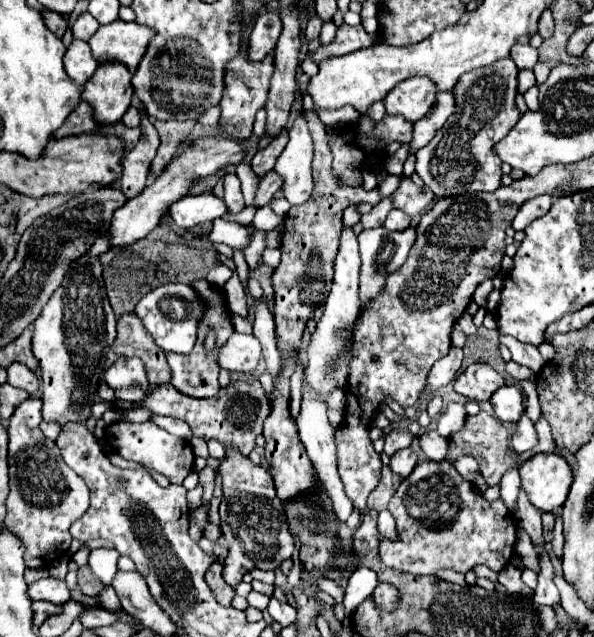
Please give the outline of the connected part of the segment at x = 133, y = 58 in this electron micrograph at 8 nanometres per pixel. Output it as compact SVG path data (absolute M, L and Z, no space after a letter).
M118 19L110 25L100 27L92 35L88 45L100 65L106 61L120 61L128 67L130 73L134 73L152 37L152 29L138 23L124 23Z

